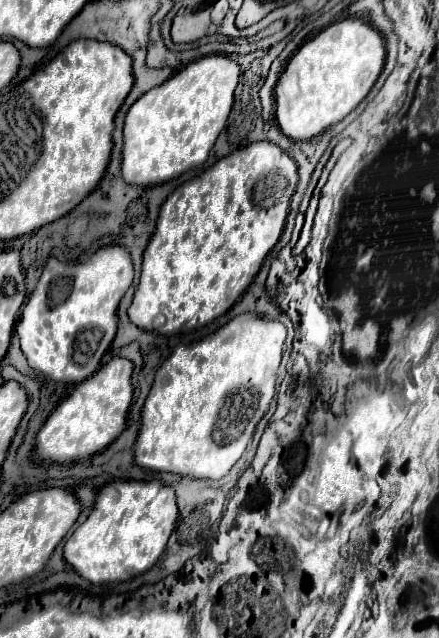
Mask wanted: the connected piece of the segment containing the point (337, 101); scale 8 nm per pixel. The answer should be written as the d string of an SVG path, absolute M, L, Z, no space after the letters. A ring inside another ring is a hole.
M350 16L326 26L290 58L274 88L276 122L280 130L292 140L308 140L338 124L366 98L382 74L384 62L384 38L372 24Z

